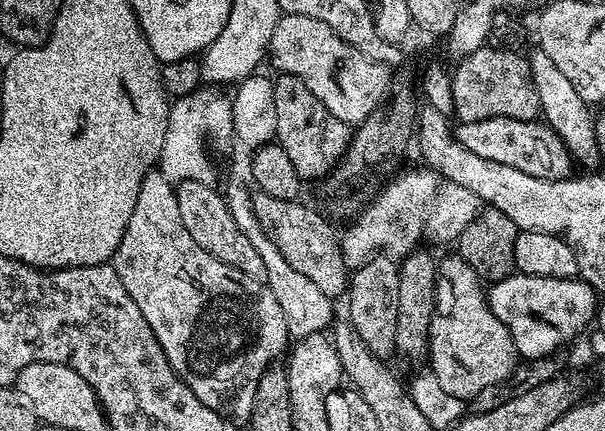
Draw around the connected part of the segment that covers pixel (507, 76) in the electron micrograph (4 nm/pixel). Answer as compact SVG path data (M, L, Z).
M486 44L471 52L471 56L460 59L459 66L461 66L461 82L459 78L461 122L487 120L488 117L514 117L515 120L531 121L540 115L539 92L535 92L528 57L520 53L512 54L506 50L497 50Z

